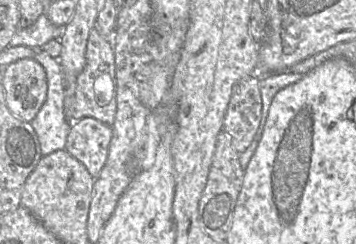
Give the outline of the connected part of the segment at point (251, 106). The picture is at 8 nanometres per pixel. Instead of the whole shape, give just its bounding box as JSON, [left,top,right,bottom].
[221,75,261,154]

